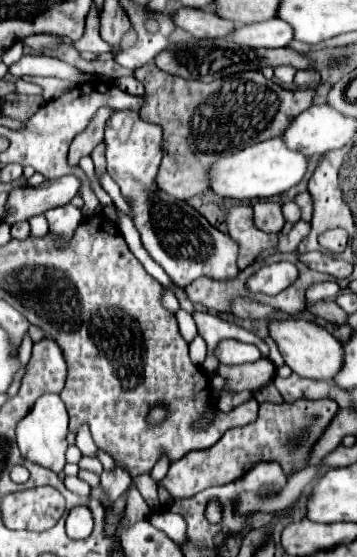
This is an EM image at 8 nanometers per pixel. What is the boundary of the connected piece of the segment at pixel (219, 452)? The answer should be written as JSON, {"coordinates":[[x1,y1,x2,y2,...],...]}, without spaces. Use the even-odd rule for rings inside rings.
{"coordinates":[[298,399,294,403,282,405,260,403,260,415,256,423,228,429,216,445,202,451,186,453,182,459,170,465,168,475,156,485,166,487,172,499,184,499,194,497,208,487,232,483,260,461,278,461,284,473,290,473,292,469,302,469,306,467,312,445,320,439,336,411,338,405,332,399]]}

